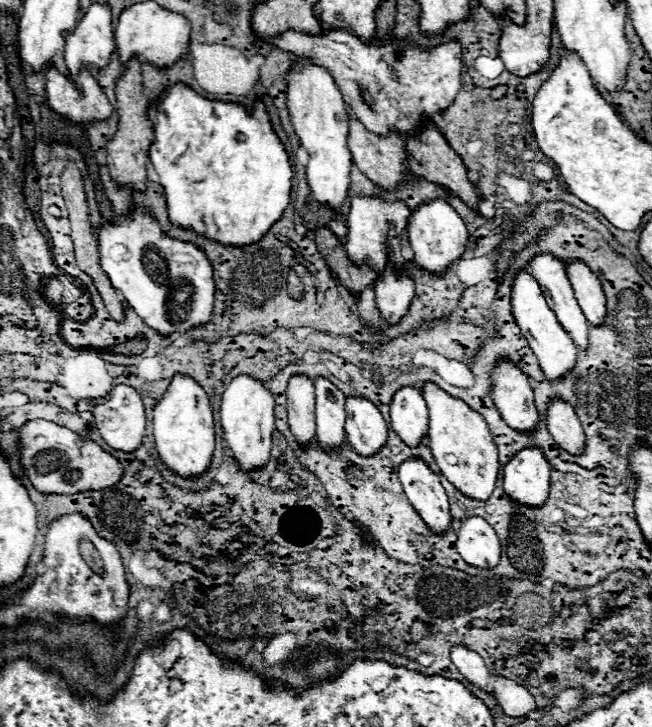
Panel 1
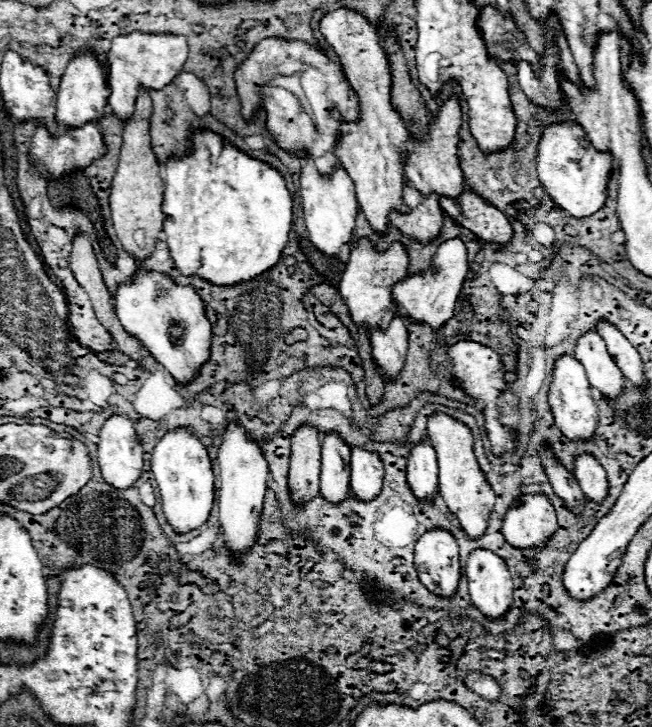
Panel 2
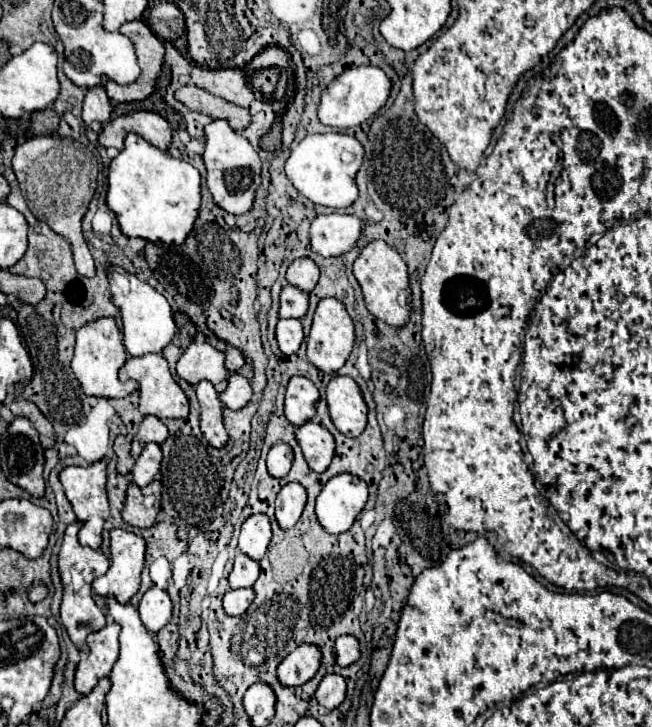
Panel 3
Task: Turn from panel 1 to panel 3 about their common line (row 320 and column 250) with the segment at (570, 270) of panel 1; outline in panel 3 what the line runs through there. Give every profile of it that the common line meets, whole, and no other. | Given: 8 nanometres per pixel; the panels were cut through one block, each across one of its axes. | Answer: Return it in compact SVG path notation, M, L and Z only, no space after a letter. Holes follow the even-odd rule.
M240 588L240 590L230 590L224 594L224 600L222 600L222 606L224 606L224 612L228 616L240 616L246 612L246 608L250 606L254 598L254 590L252 588Z

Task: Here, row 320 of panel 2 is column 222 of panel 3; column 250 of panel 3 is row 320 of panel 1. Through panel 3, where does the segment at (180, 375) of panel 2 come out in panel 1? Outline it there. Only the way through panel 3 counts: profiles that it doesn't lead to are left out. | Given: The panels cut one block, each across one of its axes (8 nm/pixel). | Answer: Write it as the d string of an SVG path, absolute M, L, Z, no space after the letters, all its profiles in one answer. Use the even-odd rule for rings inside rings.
M136 208L98 230L100 266L134 312L160 334L186 332L212 318L214 276L210 260L192 242L170 238L148 208Z

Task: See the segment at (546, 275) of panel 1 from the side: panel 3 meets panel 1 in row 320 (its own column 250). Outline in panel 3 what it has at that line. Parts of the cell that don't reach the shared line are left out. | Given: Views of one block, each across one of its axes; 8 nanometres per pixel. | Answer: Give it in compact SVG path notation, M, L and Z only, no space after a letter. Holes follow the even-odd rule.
M238 552L236 560L234 560L234 568L232 568L230 576L228 576L228 584L230 584L232 590L236 590L236 588L252 588L258 574L260 574L258 562L248 558L246 554Z

